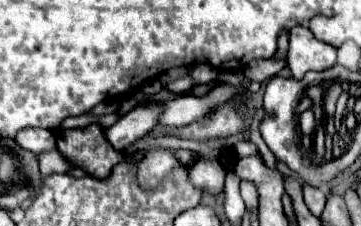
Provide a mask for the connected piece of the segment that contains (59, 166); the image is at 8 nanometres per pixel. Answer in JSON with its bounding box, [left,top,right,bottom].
[38,150,72,174]

